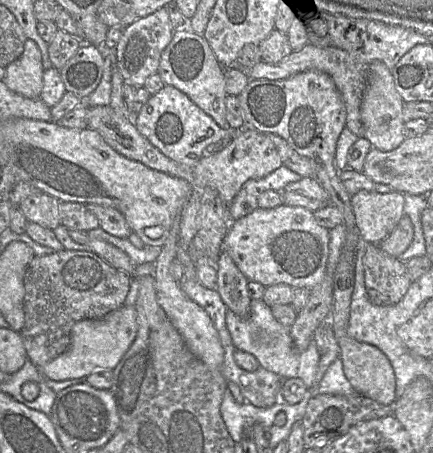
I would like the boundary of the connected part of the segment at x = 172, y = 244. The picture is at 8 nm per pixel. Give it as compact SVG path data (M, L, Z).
M181 214L174 221L168 238L162 246L162 251L155 261L155 287L157 302L166 316L184 339L189 350L205 364L220 369L224 360L224 349L218 332L208 313L191 300L181 289L170 272L172 261L176 258L177 247L180 244Z

